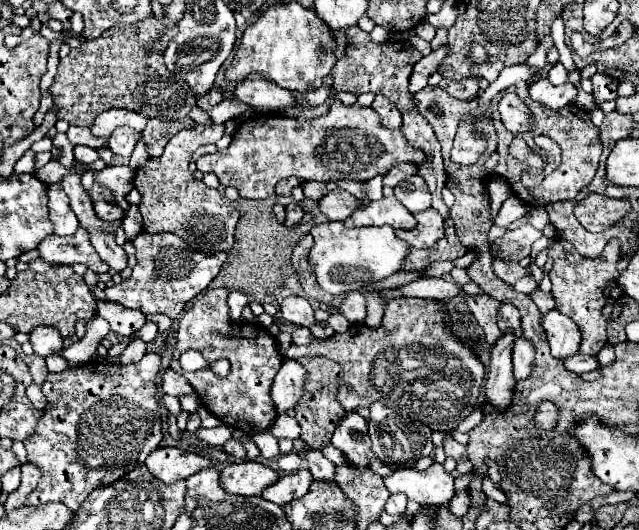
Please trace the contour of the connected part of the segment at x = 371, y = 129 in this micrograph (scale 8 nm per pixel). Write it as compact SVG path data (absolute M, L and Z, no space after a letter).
M340 100L332 104L332 108L314 120L294 120L282 116L250 116L246 118L232 136L232 144L226 150L218 150L216 154L202 156L196 166L198 170L212 170L224 186L238 188L242 198L270 198L274 194L274 186L278 180L288 176L298 176L300 180L318 180L318 182L336 182L336 180L360 180L368 182L378 174L386 174L392 166L400 162L424 164L428 156L412 148L402 130L388 130L382 126L378 114L372 108L362 108L358 104L344 106Z

